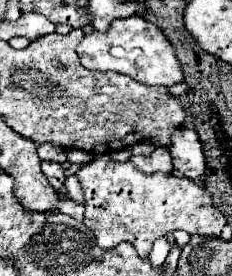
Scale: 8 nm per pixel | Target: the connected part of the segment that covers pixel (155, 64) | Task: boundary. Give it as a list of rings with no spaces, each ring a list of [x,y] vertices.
[[[131,16],[123,20],[113,20],[107,32],[93,30],[91,34],[85,34],[85,38],[79,42],[79,58],[81,64],[89,70],[111,70],[117,74],[133,76],[133,80],[147,84],[147,86],[173,86],[183,82],[181,66],[175,58],[171,42],[167,42],[165,34],[151,22]]]

